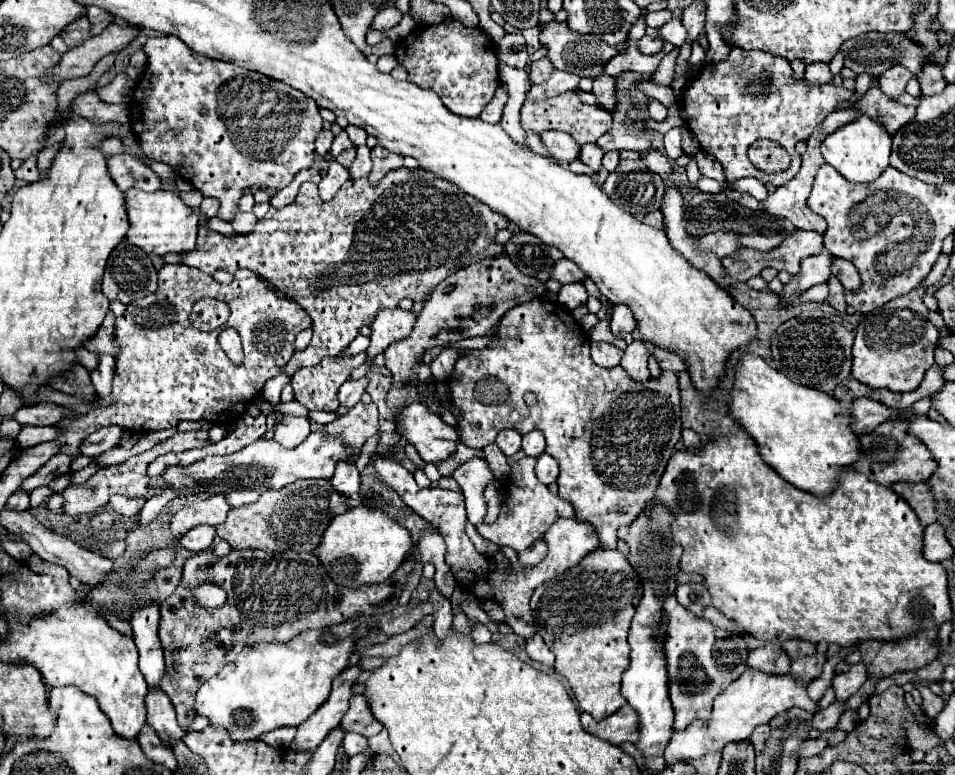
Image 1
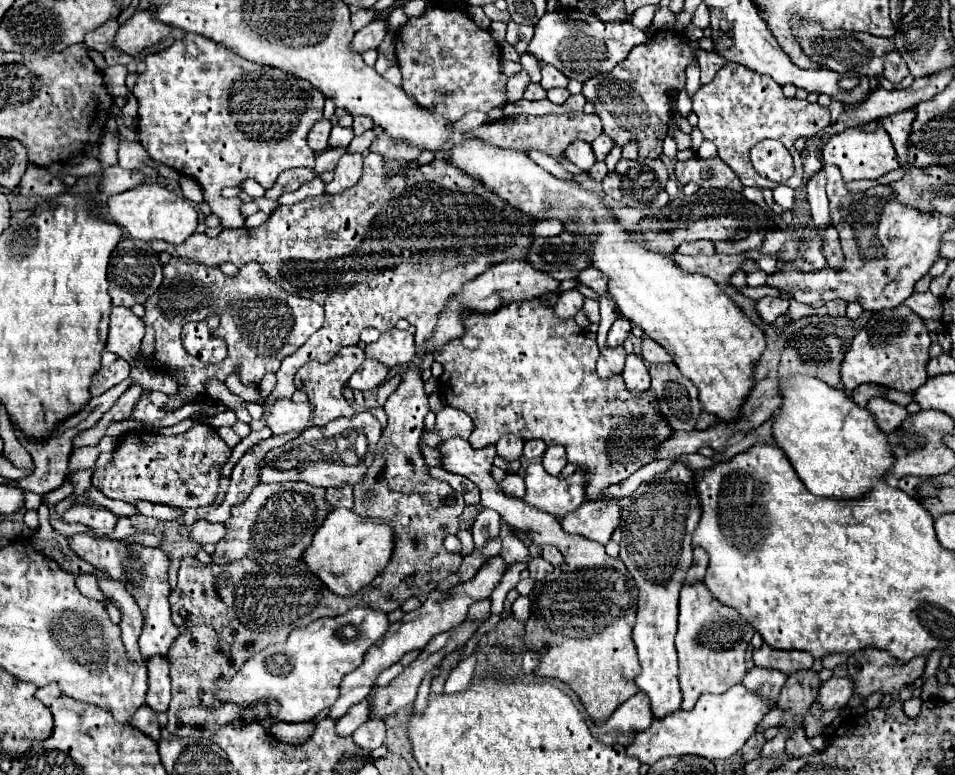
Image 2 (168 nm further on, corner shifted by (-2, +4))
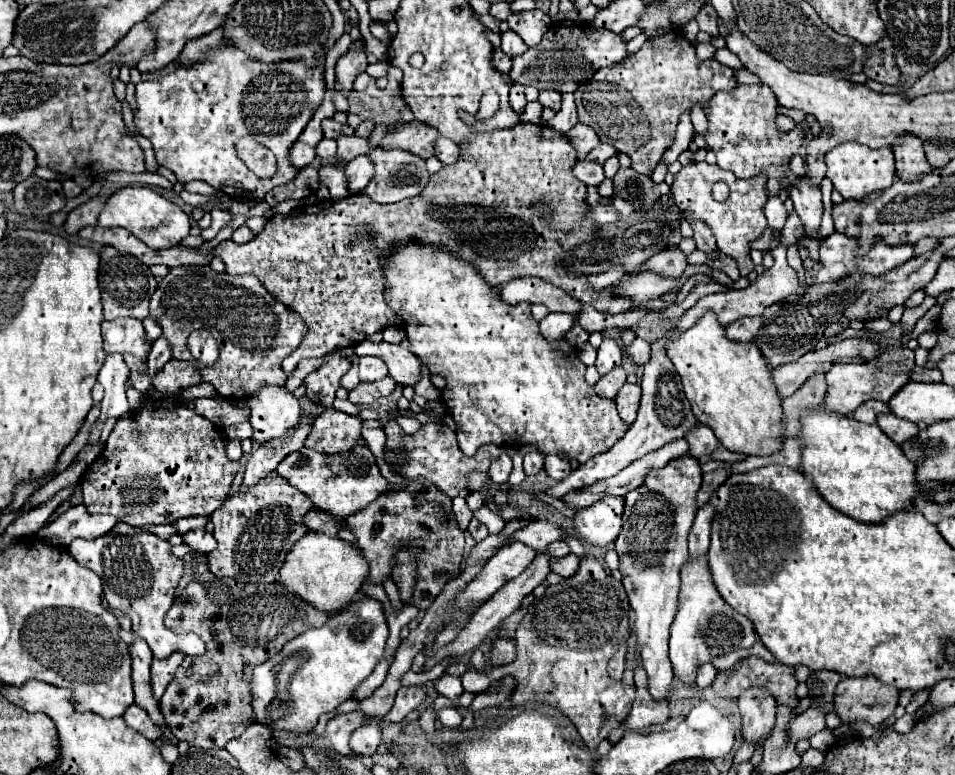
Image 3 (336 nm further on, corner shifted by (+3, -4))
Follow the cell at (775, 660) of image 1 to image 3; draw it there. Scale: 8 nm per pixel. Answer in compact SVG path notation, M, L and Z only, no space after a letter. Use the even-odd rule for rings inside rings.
M750 688L738 698L742 714L742 738L750 744L762 744L776 722L776 700L762 688Z

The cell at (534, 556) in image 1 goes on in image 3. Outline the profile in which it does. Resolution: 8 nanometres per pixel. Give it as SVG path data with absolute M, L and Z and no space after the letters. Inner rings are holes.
M568 554L568 556L564 556L564 558L552 560L552 572L560 574L560 576L564 576L564 578L574 576L576 570L578 570L578 566L580 566L580 558L578 558L576 554Z

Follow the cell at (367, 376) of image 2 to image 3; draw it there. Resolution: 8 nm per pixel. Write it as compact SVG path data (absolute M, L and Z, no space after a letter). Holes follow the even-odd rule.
M378 356L360 358L360 380L362 382L382 380L386 374L388 374L388 368L382 358L378 358Z

